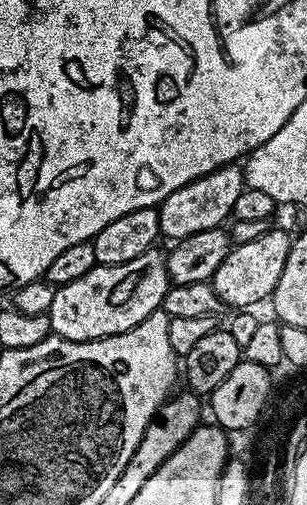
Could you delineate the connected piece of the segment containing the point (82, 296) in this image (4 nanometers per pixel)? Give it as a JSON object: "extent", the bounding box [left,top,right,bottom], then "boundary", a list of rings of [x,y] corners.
{"extent":[49,249,172,341],"boundary":[[[158,249],[145,251],[140,257],[132,257],[132,261],[124,261],[120,265],[99,265],[93,267],[84,277],[76,277],[76,281],[68,281],[63,287],[55,290],[52,305],[49,309],[51,332],[59,339],[68,341],[92,341],[103,339],[109,335],[119,335],[144,321],[156,310],[159,310],[172,286],[170,275],[166,271],[166,256]]]}

